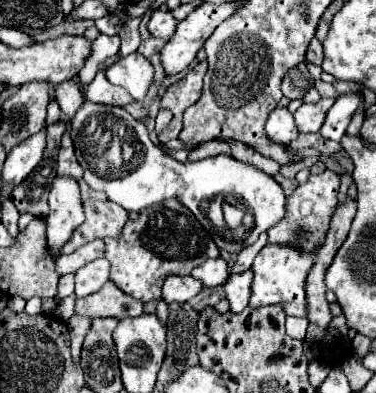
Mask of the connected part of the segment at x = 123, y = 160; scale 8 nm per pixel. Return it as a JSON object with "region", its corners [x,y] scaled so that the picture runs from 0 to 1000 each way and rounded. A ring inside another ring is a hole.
{"region":[[[229,254],[229,265],[191,300],[191,356],[202,372],[207,412],[223,427],[223,458],[245,483],[282,489],[293,514],[309,514],[346,545],[372,545],[372,534],[404,519],[473,504],[479,519],[500,524],[521,560],[564,595],[585,636],[633,646],[649,626],[681,616],[697,590],[745,565],[745,555],[761,545],[755,478],[718,443],[638,412],[612,392],[580,392],[527,412],[473,412],[441,397],[420,366],[399,356],[394,326],[372,305],[351,300],[330,275],[245,265]],[[580,494],[638,504],[649,524],[676,539],[676,580],[654,611],[628,616],[617,595],[606,601],[590,585],[580,590],[574,575],[553,560],[553,524]]]}

